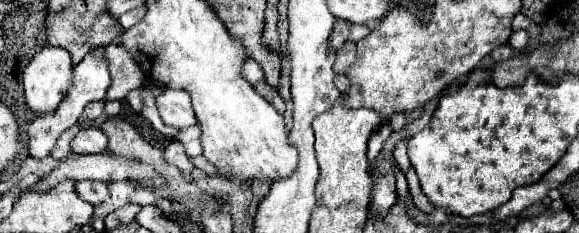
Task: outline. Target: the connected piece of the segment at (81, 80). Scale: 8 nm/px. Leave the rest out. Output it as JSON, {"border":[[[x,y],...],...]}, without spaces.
{"border":[[[96,47],[96,51],[90,51],[76,67],[74,67],[74,85],[70,87],[68,95],[62,99],[60,107],[50,113],[50,115],[40,115],[36,117],[32,123],[30,123],[30,129],[28,129],[28,153],[34,157],[34,159],[44,159],[50,155],[56,139],[66,131],[70,129],[82,115],[84,107],[92,101],[100,101],[106,97],[106,91],[110,87],[110,73],[108,73],[108,61],[104,57],[104,47]]]}

